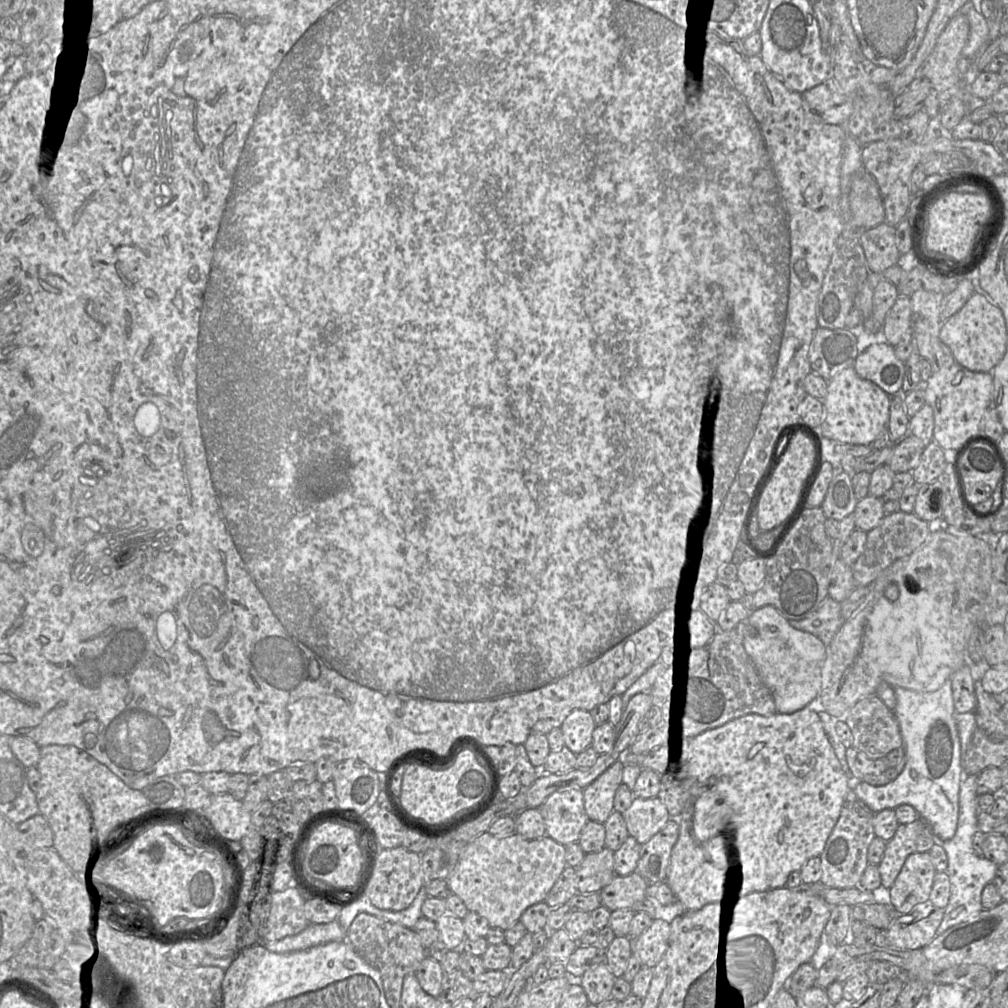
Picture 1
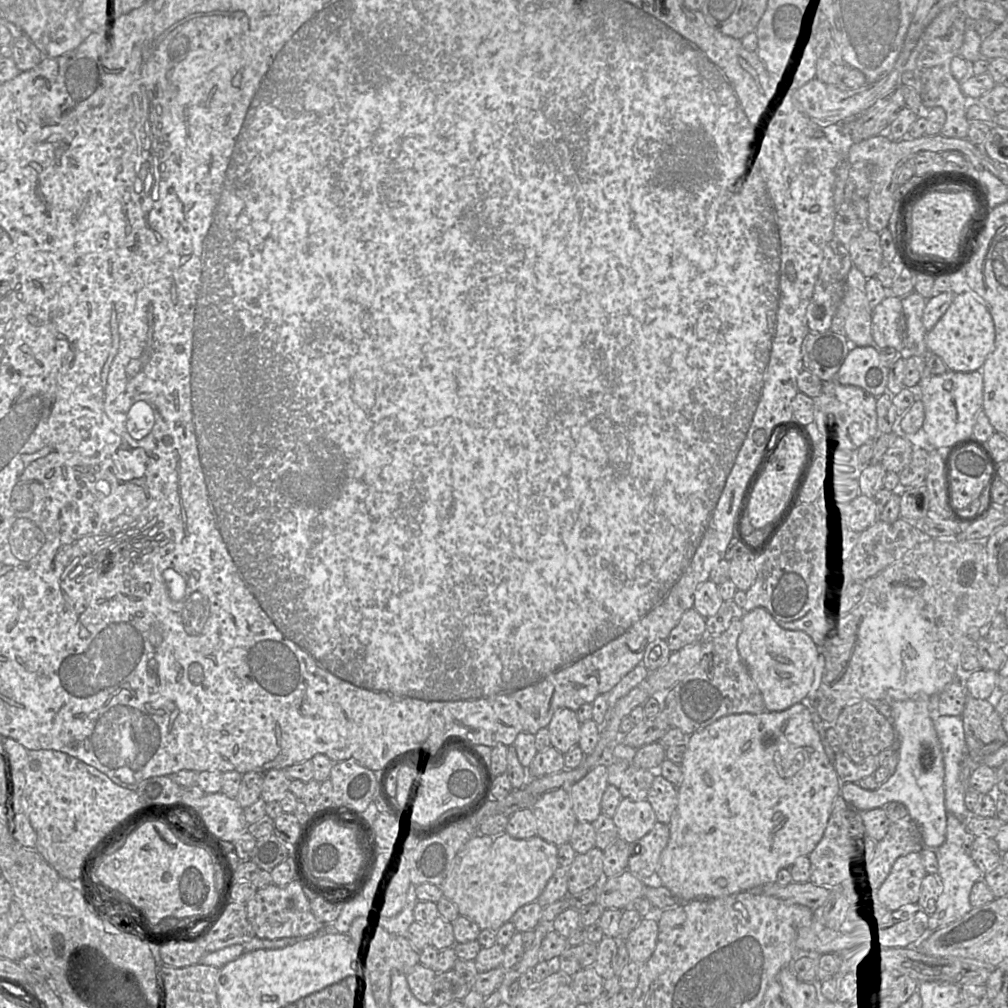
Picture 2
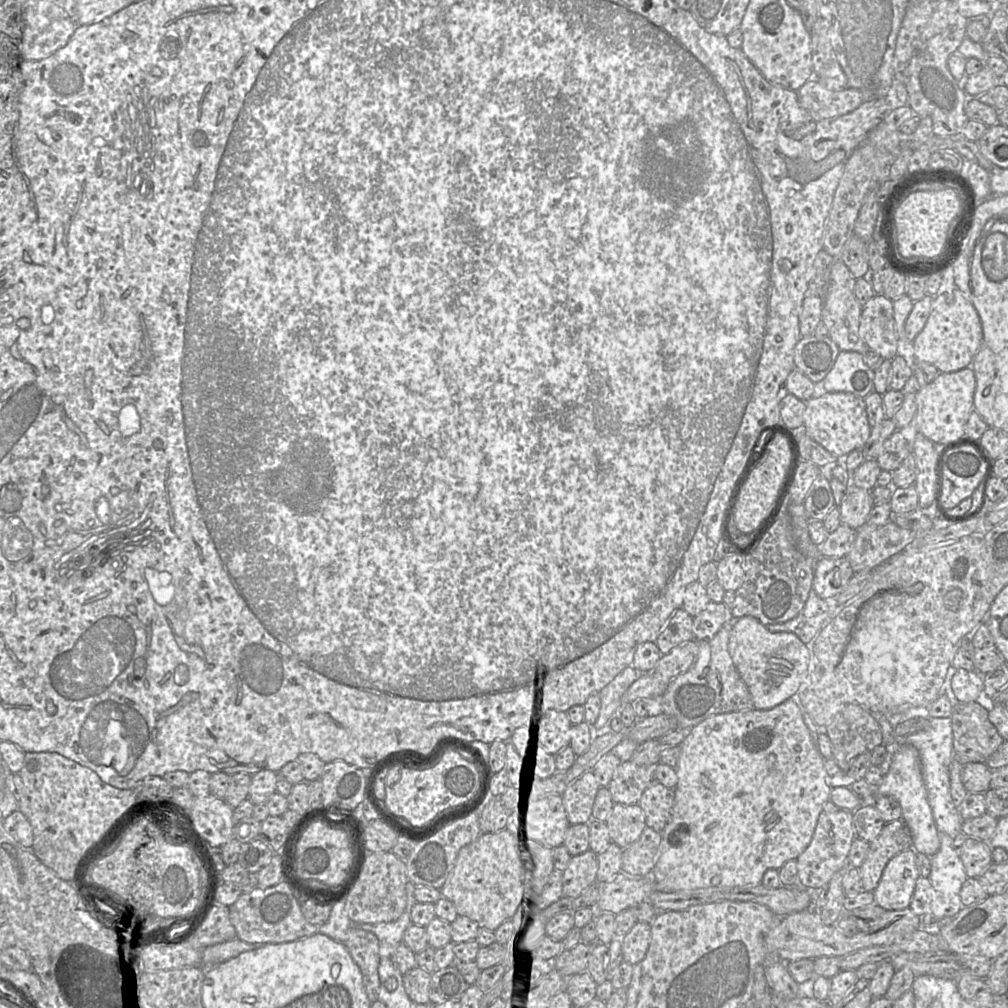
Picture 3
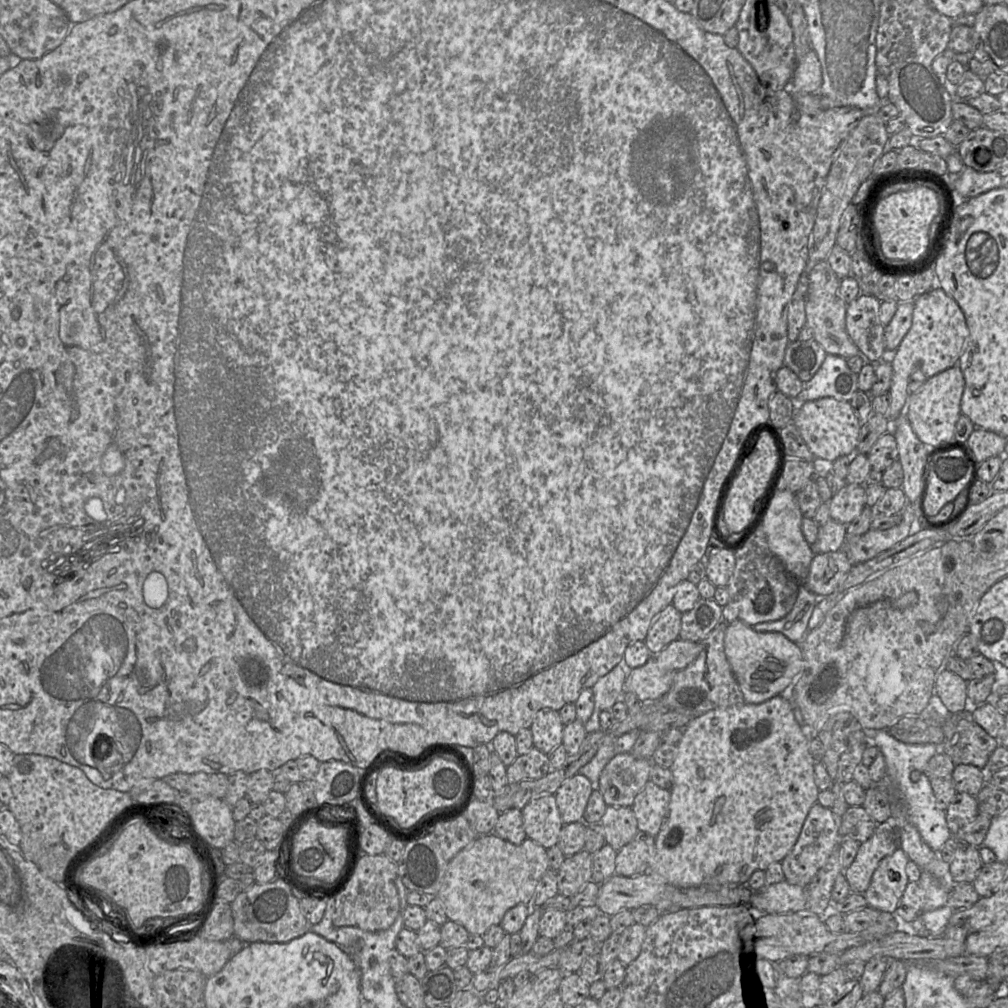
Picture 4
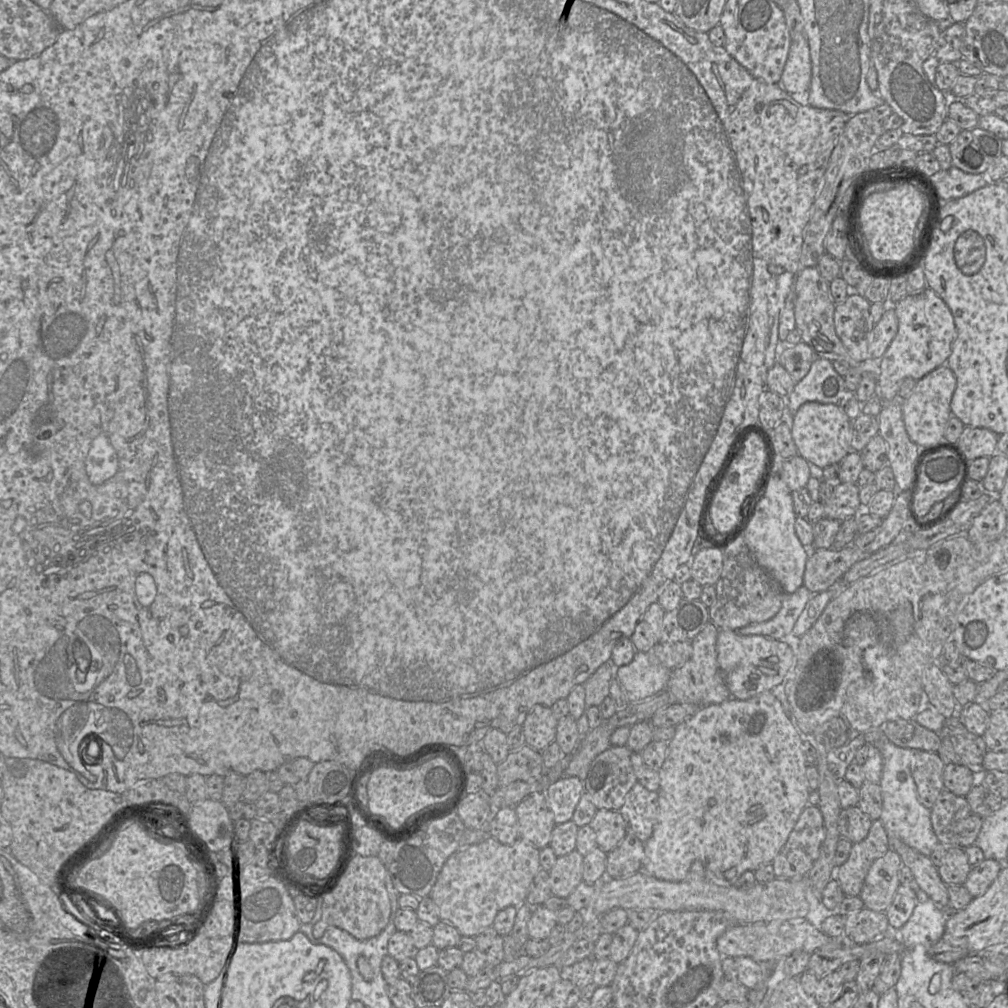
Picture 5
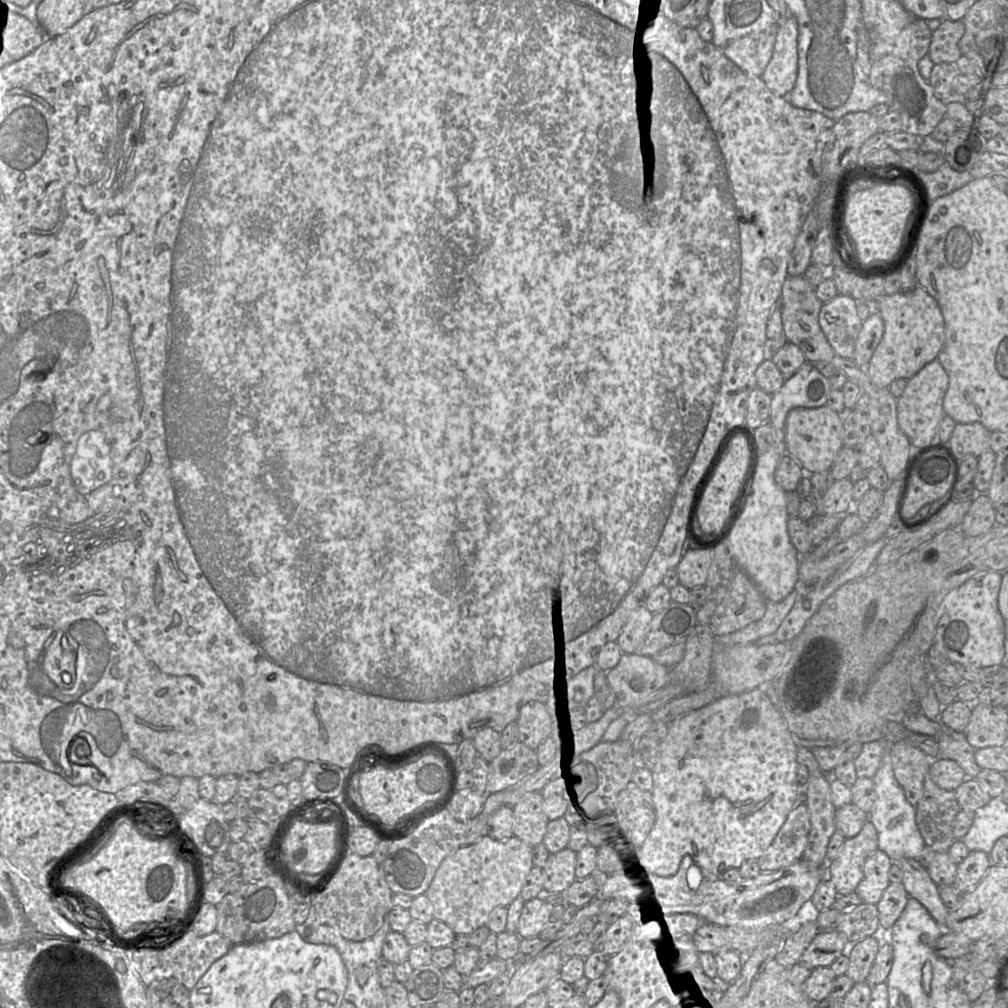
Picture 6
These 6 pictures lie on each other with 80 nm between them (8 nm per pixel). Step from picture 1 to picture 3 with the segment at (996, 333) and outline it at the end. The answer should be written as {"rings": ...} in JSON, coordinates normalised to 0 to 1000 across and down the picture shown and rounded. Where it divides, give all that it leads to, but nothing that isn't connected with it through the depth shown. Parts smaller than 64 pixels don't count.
{"rings":[[[950,287],[926,295],[917,325],[905,337],[907,359],[927,362],[933,370],[947,369],[963,363],[975,337],[972,314],[963,299]]]}

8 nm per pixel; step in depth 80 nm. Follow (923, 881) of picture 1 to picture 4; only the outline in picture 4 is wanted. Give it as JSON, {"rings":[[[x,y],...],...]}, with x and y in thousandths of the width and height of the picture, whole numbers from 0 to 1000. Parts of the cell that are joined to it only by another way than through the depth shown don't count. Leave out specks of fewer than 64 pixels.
{"rings":[[[893,841],[878,850],[868,863],[857,889],[860,899],[869,903],[887,906],[902,876],[899,860],[900,847]]]}

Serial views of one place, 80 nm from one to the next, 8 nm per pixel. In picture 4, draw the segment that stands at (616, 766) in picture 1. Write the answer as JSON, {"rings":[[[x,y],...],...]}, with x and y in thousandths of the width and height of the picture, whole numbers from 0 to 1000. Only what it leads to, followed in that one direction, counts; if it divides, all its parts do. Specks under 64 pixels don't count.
{"rings":[[[573,767],[563,773],[551,786],[552,797],[558,815],[577,815],[578,809],[589,780],[579,769]]]}

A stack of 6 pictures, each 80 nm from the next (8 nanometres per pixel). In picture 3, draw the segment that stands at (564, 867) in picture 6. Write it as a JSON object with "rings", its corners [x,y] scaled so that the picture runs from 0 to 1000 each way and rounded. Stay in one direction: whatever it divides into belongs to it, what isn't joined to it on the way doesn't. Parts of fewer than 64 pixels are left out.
{"rings":[[[582,843],[568,849],[559,863],[558,889],[569,891],[592,876],[593,847]]]}

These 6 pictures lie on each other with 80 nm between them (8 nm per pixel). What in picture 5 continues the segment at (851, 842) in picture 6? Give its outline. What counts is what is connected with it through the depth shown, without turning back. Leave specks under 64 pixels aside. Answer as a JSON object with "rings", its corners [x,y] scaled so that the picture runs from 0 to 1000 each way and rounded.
{"rings":[[[868,813],[858,832],[846,836],[841,852],[829,861],[829,872],[838,889],[852,889],[866,855],[883,843],[883,831],[876,817]]]}

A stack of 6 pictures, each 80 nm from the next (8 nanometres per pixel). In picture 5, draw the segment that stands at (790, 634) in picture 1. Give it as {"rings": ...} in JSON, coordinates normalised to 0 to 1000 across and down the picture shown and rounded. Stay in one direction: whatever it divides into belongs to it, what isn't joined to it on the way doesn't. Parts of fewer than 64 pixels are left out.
{"rings":[[[714,624],[710,645],[724,689],[731,694],[741,694],[764,687],[776,678],[788,658],[787,645],[780,638],[755,630],[735,630],[731,625]]]}

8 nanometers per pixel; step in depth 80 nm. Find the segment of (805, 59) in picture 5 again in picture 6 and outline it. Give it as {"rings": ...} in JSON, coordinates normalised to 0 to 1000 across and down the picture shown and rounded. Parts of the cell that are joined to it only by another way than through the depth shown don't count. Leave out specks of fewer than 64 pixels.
{"rings":[[[772,16],[772,30],[766,57],[754,77],[768,93],[778,96],[792,75],[792,28],[786,18]]]}

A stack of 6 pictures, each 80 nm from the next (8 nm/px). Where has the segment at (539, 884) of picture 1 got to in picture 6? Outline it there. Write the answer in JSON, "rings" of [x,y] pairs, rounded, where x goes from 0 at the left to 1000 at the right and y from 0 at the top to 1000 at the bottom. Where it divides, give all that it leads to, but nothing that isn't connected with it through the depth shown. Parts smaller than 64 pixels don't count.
{"rings":[[[480,829],[469,837],[457,840],[443,849],[436,858],[422,889],[430,901],[430,910],[444,918],[452,928],[465,928],[482,919],[487,905],[493,900],[503,900],[516,888],[519,878],[530,860],[529,840],[509,829],[494,834]]]}

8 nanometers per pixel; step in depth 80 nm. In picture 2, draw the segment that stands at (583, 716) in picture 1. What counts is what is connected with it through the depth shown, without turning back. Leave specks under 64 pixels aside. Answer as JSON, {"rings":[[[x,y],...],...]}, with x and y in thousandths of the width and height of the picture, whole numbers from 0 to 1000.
{"rings":[[[558,702],[553,704],[545,719],[547,739],[561,748],[568,740],[573,739],[576,716],[569,704]]]}

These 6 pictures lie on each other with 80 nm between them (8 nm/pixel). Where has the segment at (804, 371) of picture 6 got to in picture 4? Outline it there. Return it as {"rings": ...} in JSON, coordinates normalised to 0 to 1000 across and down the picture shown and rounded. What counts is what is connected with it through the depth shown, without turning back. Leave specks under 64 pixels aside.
{"rings":[[[820,351],[810,371],[798,380],[796,388],[788,396],[792,405],[801,398],[824,394],[842,398],[851,386],[851,372],[840,362],[837,355]]]}

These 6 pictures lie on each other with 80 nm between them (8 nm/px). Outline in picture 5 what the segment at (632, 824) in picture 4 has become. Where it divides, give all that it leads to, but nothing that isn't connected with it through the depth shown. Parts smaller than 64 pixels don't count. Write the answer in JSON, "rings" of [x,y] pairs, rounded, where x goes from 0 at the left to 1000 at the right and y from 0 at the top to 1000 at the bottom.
{"rings":[[[595,803],[584,819],[591,826],[592,840],[603,846],[623,827],[622,816],[614,804]]]}

